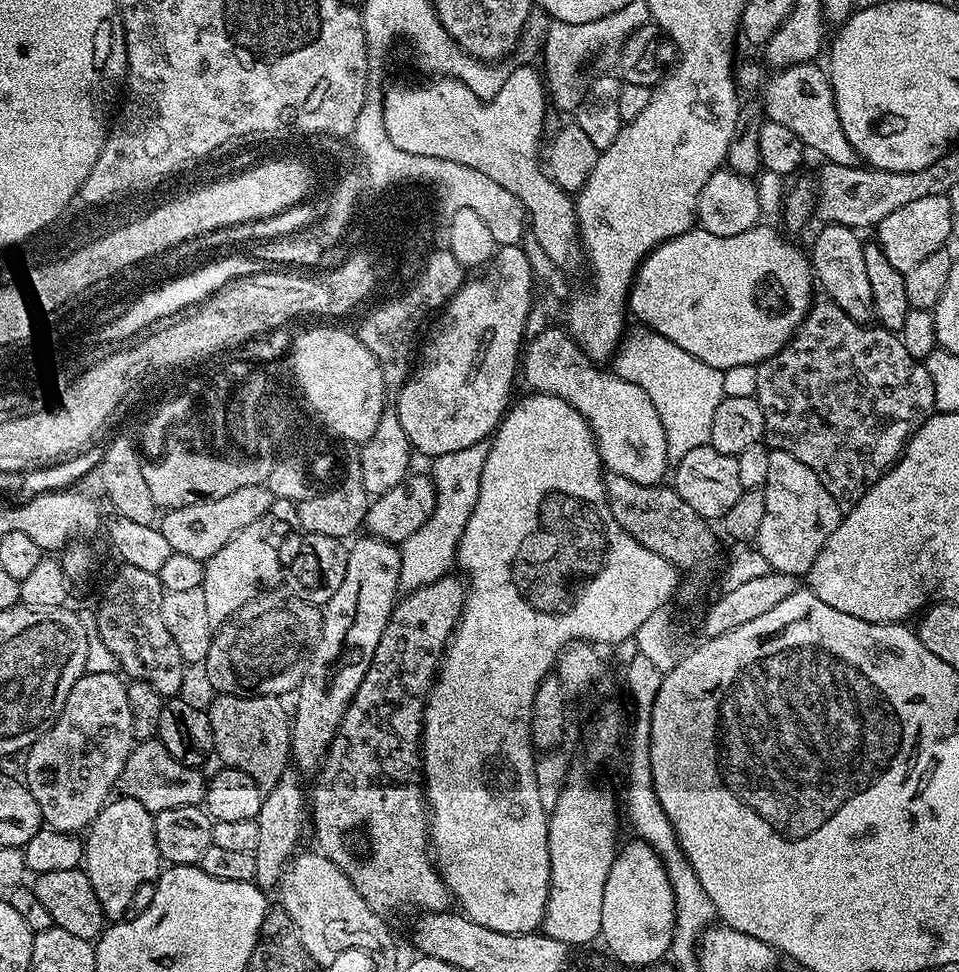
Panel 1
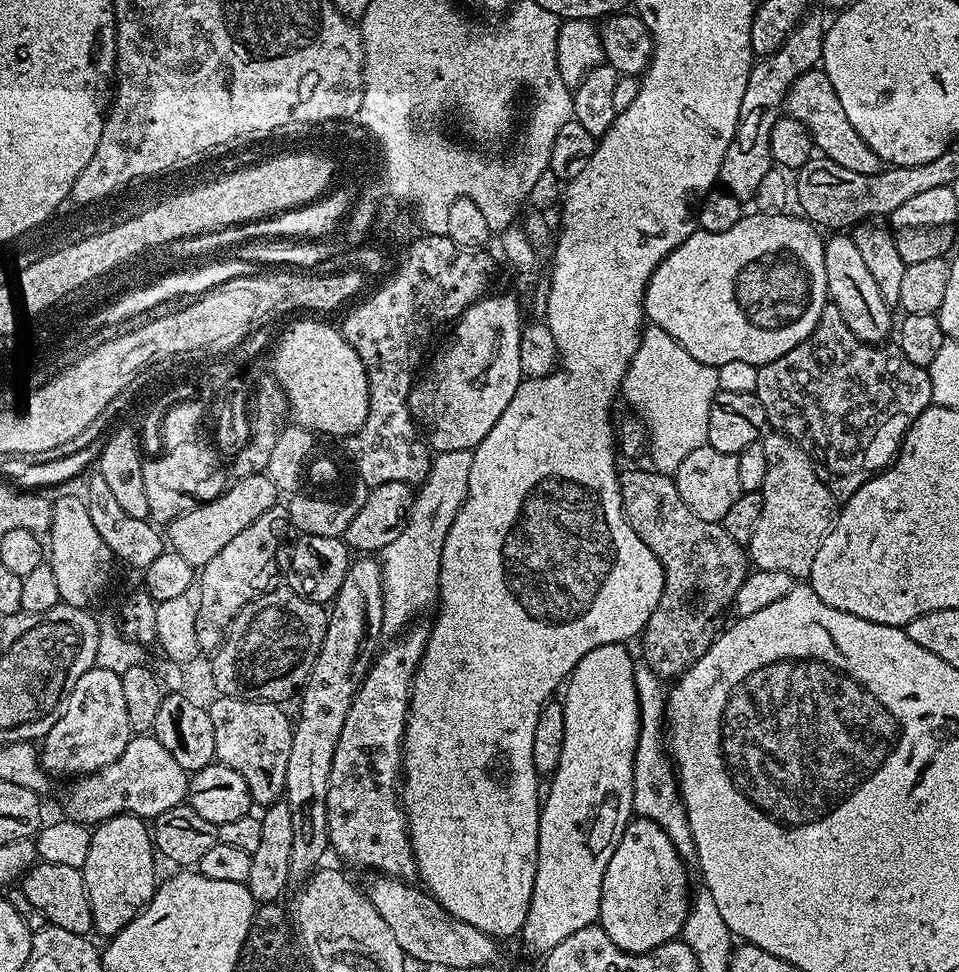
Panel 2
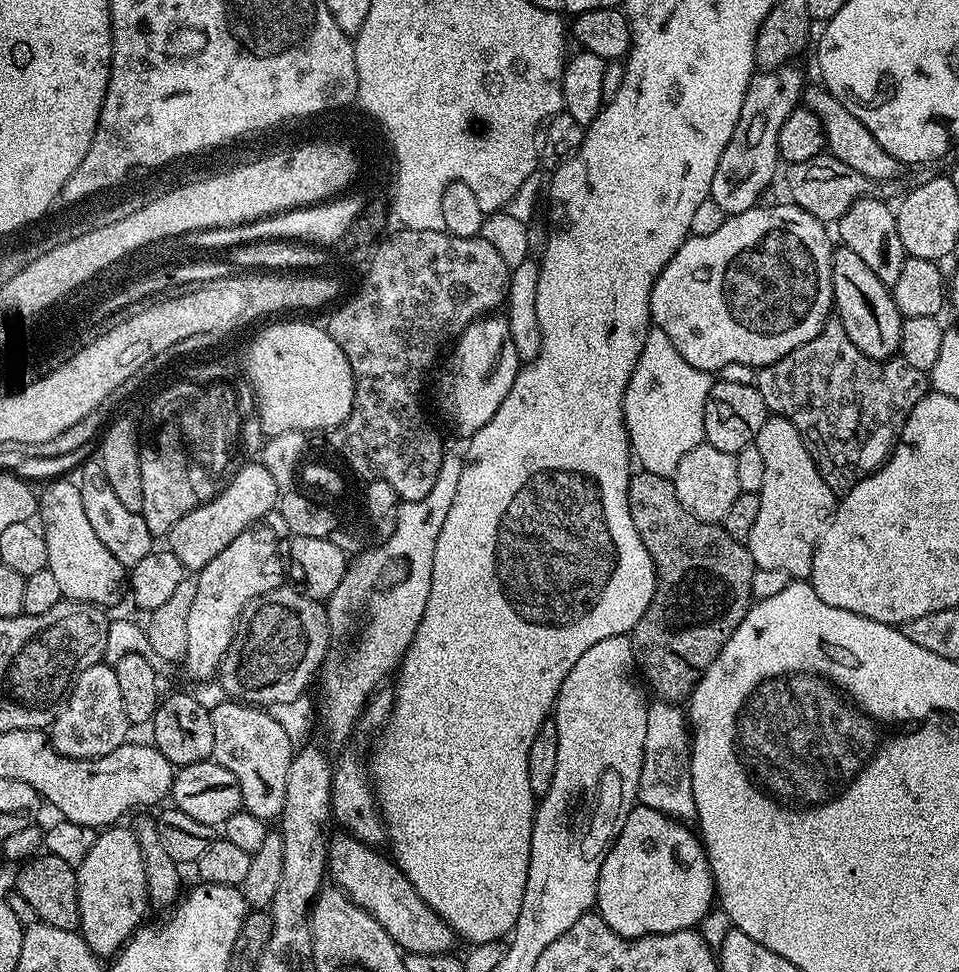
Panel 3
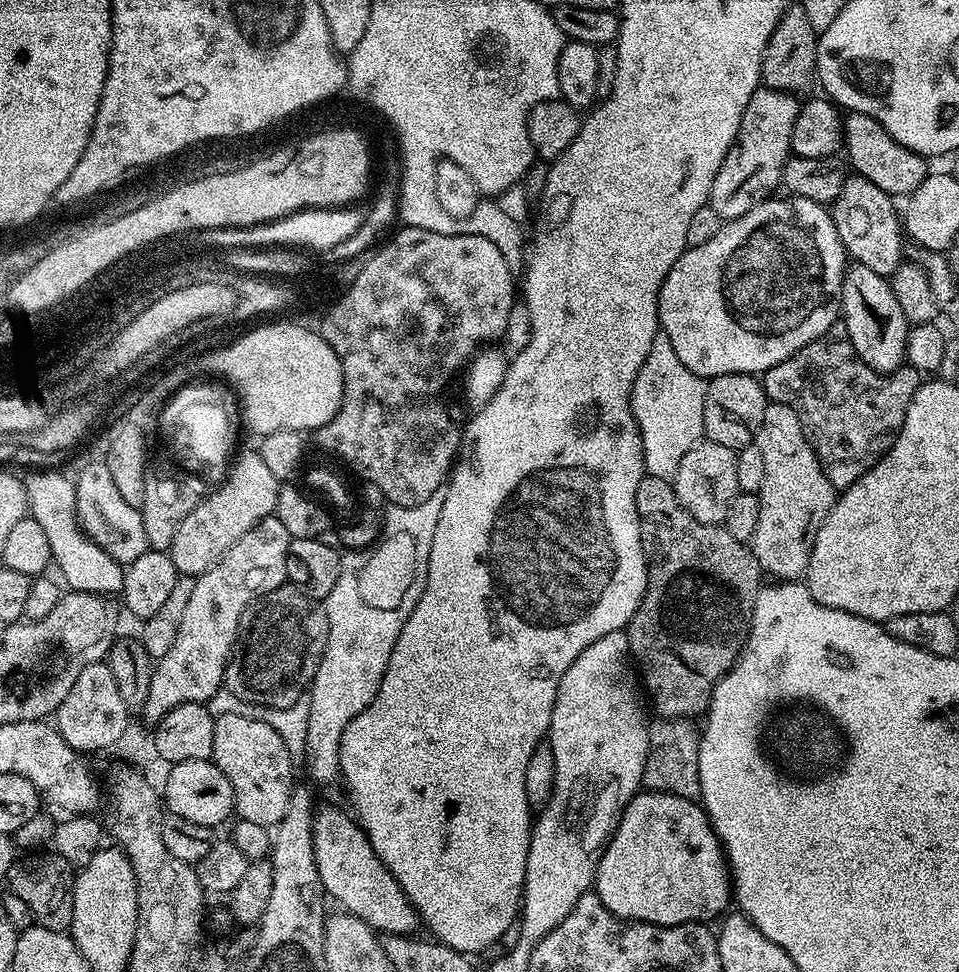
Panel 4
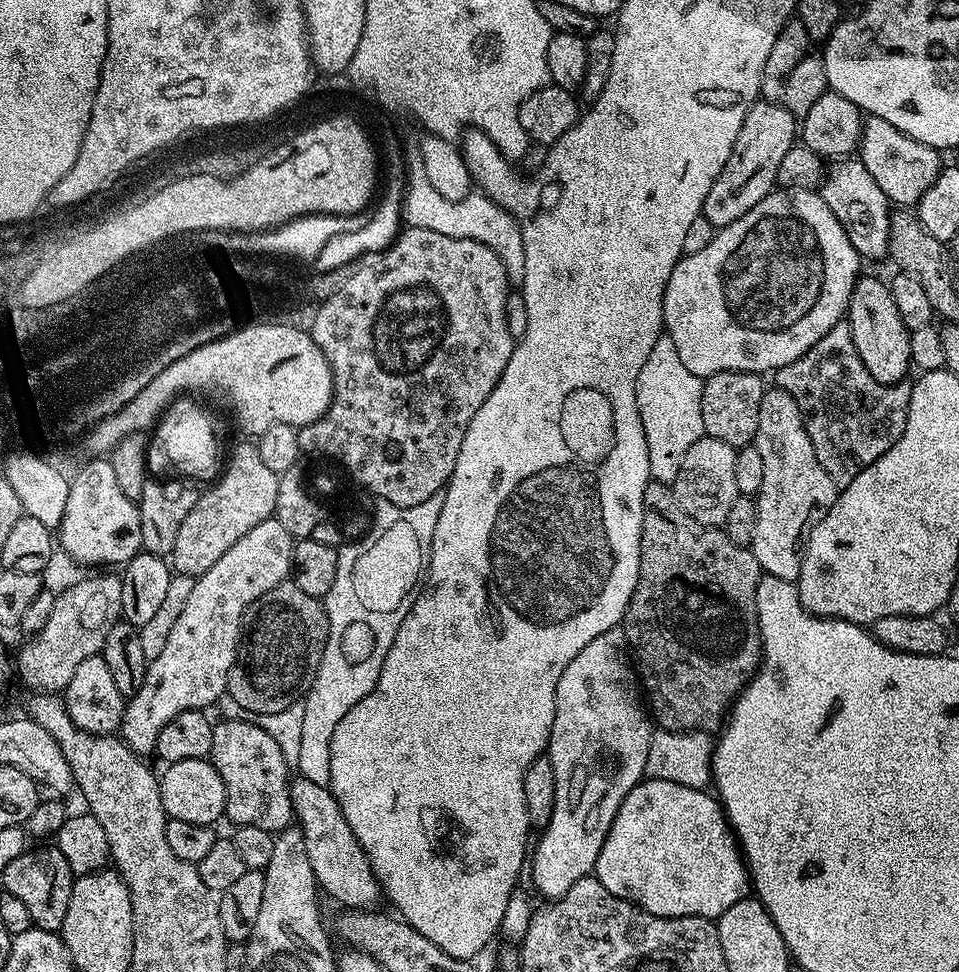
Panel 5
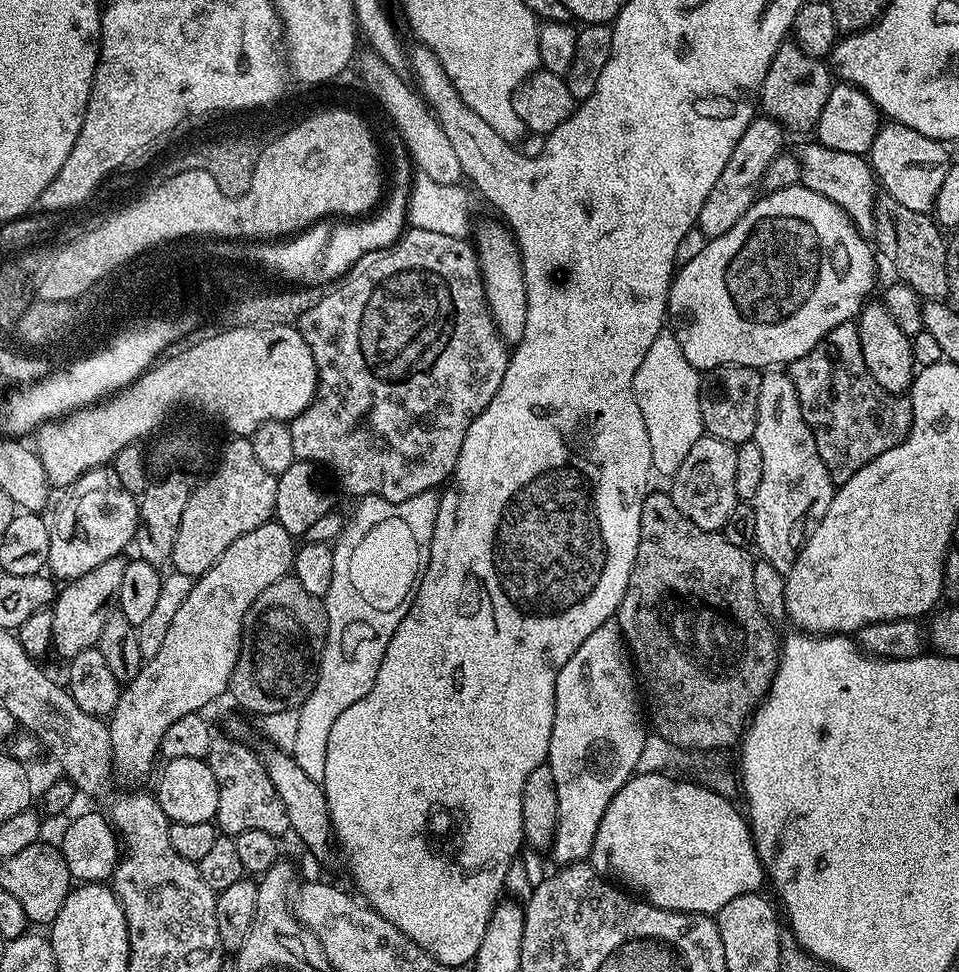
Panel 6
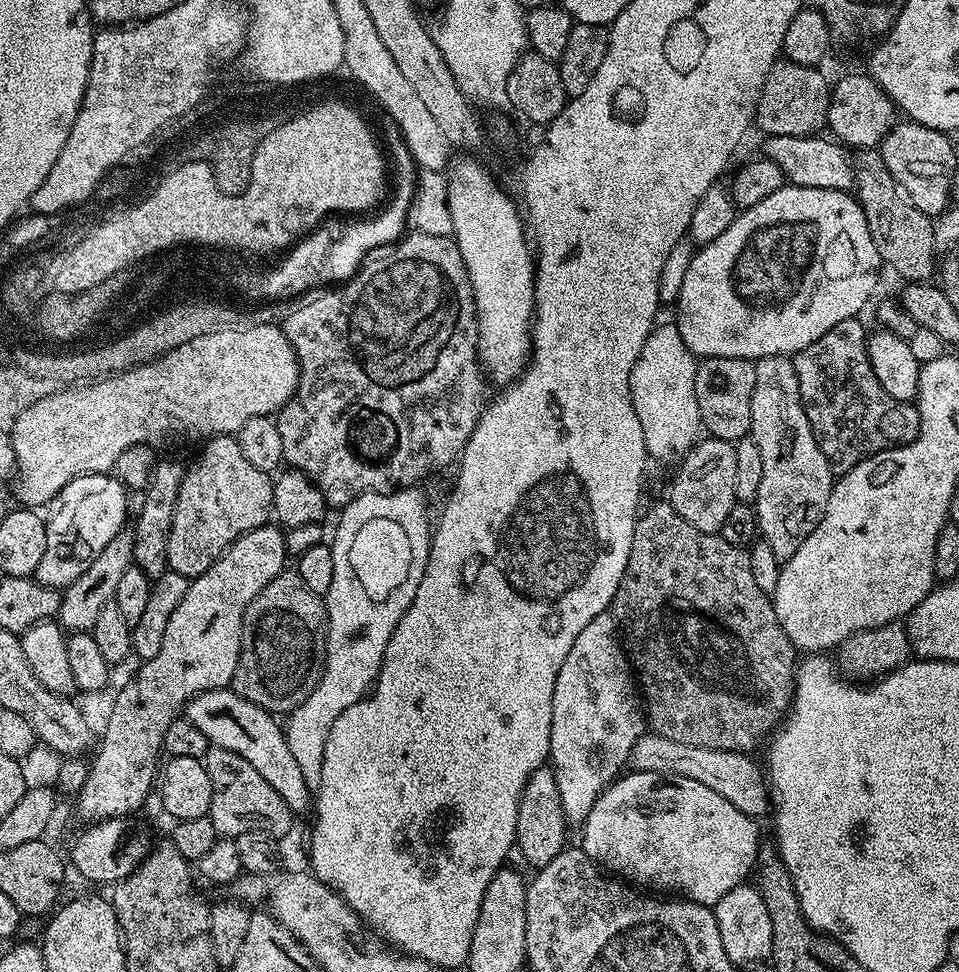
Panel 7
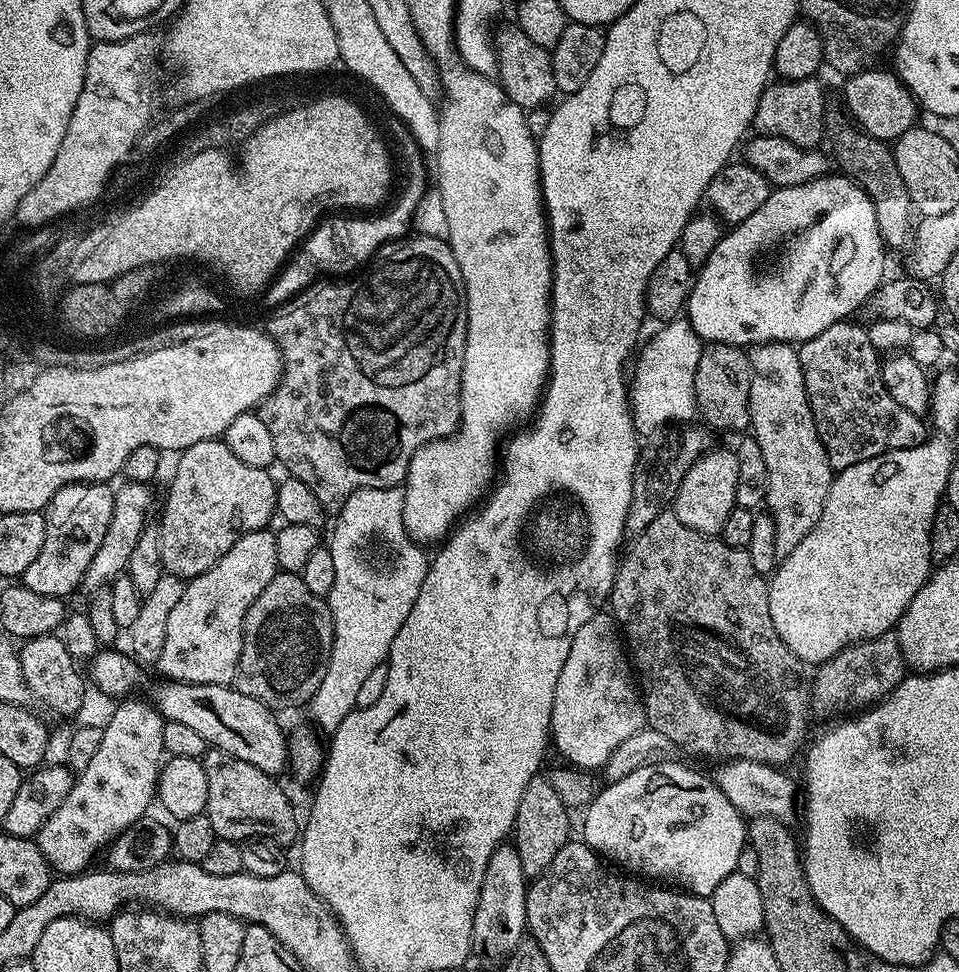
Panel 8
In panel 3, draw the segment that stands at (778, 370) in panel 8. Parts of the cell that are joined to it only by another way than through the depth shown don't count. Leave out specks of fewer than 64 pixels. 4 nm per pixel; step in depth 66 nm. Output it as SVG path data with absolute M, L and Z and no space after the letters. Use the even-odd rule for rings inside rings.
M769 415L756 435L766 475L762 481L758 519L750 530L748 552L757 569L781 572L792 580L808 580L812 575L816 544L832 519L838 503L837 493L822 478L802 434L784 416Z

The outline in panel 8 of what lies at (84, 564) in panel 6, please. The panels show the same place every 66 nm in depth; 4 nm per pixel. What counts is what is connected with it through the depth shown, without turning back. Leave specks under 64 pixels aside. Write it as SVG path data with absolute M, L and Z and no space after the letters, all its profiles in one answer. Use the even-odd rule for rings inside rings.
M104 482L68 484L56 491L48 507L43 509L46 542L42 542L42 551L30 566L26 566L22 577L27 588L38 594L68 598L75 588L83 585L90 558L98 554L98 546L102 546L102 538L106 538L106 530L110 526L114 492L108 486Z

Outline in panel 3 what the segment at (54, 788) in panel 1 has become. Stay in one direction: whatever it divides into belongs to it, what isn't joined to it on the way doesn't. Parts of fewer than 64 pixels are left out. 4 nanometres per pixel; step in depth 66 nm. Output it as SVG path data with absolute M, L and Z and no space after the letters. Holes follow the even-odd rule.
M101 662L82 670L50 726L52 747L64 756L75 760L93 760L113 752L129 739L130 725L126 710L122 706L122 693L118 687L118 674L115 667Z

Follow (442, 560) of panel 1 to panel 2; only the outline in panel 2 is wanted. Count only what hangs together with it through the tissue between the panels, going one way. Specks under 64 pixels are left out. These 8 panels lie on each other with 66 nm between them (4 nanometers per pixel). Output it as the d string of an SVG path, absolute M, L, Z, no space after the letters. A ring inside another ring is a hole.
M450 450L435 453L432 468L419 485L408 514L408 525L379 553L384 573L384 632L403 632L428 603L437 599L440 591L440 563L446 534L466 498L470 482L471 451Z

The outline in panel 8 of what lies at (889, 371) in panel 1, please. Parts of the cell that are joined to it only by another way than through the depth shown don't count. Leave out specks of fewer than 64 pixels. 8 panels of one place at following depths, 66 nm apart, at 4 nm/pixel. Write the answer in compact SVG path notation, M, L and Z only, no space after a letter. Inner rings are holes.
M849 318L834 322L834 326L798 348L808 405L833 473L884 452L913 448L930 436L930 428L928 432L921 417L910 414L906 406L898 406L890 398L880 373L881 353L870 342L867 327L854 321Z

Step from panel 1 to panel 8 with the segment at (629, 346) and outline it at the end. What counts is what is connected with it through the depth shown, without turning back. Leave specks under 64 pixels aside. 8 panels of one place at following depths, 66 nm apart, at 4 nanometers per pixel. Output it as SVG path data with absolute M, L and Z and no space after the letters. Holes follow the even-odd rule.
M687 318L669 320L657 328L660 329L649 338L648 345L639 349L634 360L636 369L630 372L632 421L641 437L652 436L662 431L667 424L684 424L698 412L694 374L705 345Z

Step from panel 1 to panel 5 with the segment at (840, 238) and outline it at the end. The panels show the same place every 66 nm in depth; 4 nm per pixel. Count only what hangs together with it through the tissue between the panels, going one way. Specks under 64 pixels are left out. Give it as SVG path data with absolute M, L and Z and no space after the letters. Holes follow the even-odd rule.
M861 275L852 291L846 319L854 338L854 350L858 350L858 358L862 358L862 366L866 366L878 382L901 383L912 368L910 338L909 330L898 314L898 306L894 306L891 287L876 276Z

